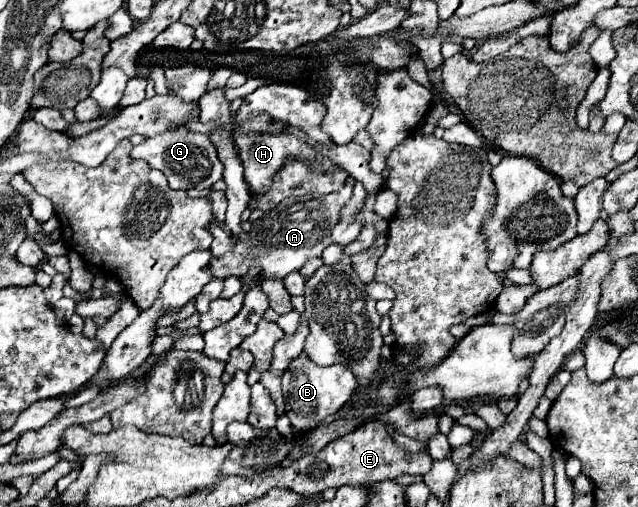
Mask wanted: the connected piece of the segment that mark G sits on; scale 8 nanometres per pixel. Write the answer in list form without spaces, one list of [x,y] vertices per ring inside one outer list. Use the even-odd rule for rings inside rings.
[[[185,127],[165,131],[153,139],[145,139],[145,143],[133,147],[131,157],[143,159],[151,167],[159,169],[167,177],[171,189],[185,189],[185,191],[193,187],[205,189],[205,187],[211,187],[215,181],[219,181],[223,173],[223,165],[217,157],[213,143],[209,141],[209,135],[193,133],[191,129],[185,129]]]

